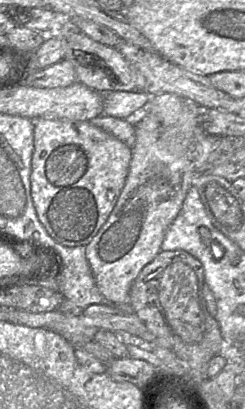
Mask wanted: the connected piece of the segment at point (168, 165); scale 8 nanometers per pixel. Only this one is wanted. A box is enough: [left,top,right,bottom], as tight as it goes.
[85,93,205,302]

